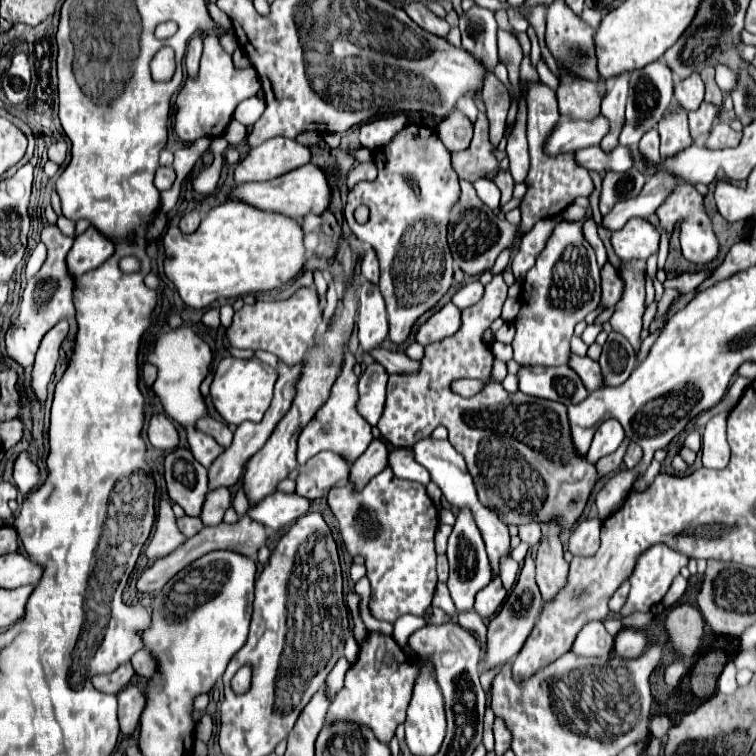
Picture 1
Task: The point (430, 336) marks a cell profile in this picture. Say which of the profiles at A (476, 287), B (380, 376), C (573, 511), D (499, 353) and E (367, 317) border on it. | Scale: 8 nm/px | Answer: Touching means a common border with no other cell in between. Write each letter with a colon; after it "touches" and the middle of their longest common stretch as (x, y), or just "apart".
A: touches (455, 305)
B: apart
C: touches (448, 336)
D: apart
E: apart

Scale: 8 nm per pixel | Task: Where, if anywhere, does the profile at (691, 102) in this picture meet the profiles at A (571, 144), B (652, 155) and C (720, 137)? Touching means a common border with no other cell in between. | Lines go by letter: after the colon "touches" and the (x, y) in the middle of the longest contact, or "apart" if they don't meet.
A: apart
B: apart
C: apart

